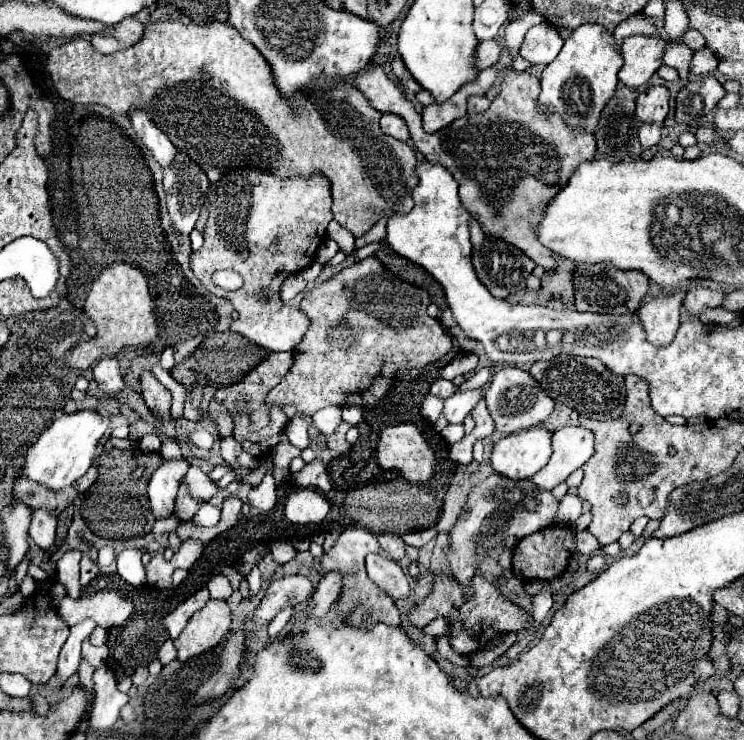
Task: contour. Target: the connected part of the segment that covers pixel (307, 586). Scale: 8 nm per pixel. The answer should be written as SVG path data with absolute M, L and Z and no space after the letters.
M286 575L278 581L274 581L268 587L266 597L262 599L260 607L254 613L252 633L256 633L256 635L262 633L282 607L298 605L298 603L310 599L312 593L314 593L314 585L304 575Z

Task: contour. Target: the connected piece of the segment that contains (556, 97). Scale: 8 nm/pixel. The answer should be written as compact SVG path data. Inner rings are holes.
M596 23L580 25L572 31L572 35L564 41L564 47L560 49L558 57L548 63L542 71L542 93L540 93L540 105L544 111L552 109L560 113L568 125L594 131L600 119L600 111L608 103L608 99L616 91L618 83L618 71L624 65L622 53L616 51L616 41L606 27Z

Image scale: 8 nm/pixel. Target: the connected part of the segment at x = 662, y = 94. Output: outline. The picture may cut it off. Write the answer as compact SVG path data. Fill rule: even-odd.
M654 85L642 91L636 99L636 115L640 121L662 125L668 113L668 89L664 85Z

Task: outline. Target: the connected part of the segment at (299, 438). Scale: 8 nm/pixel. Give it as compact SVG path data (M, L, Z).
M292 417L284 429L288 441L296 445L298 449L306 449L310 439L308 439L308 421L304 417Z

